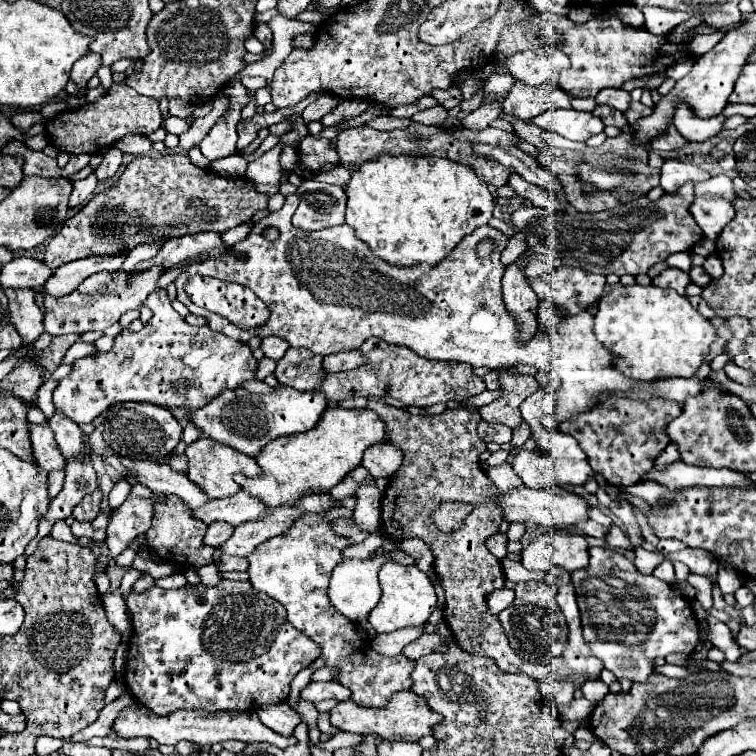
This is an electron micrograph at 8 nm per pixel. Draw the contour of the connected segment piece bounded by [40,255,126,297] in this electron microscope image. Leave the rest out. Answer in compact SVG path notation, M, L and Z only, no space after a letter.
M92 255L88 259L78 259L76 263L58 267L54 271L52 279L48 279L48 283L40 291L42 291L42 295L50 295L50 297L70 295L90 275L100 273L100 271L118 271L120 265L124 263L124 259L126 259L126 255L120 255L120 257L114 255L112 259Z

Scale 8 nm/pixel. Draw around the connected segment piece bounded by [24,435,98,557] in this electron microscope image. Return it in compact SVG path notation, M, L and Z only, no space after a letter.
M84 435L84 459L78 459L78 457L68 459L64 487L58 493L58 497L54 501L50 501L48 511L40 517L38 535L28 543L28 549L24 553L26 557L36 551L36 545L40 543L40 539L44 539L50 533L50 529L56 521L70 517L72 509L84 499L84 495L92 493L98 487L96 471L92 469L90 455L92 455L92 449L88 445L88 435Z

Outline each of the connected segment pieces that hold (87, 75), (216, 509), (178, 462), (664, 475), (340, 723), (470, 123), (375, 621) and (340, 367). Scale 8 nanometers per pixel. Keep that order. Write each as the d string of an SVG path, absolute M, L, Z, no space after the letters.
M88 53L84 59L78 59L72 67L72 81L78 85L80 93L86 91L86 83L96 75L98 67L100 67L100 55L96 53Z
M238 491L230 497L222 497L222 499L204 503L196 511L192 511L192 519L202 521L206 525L216 523L216 521L226 521L232 527L238 527L240 523L258 519L260 515L264 515L266 509L268 507L262 505L258 499L252 499L248 493Z
M180 453L180 455L172 455L170 461L168 461L170 469L172 471L180 471L180 473L186 473L188 471L188 459L186 459L186 453Z
M672 463L666 469L650 469L648 473L642 475L640 481L656 481L658 485L676 491L676 489L686 489L686 487L696 487L696 485L736 485L736 487L748 487L750 479L738 471L727 468L694 467L686 463Z
M402 691L390 697L390 701L384 707L364 707L354 703L352 699L338 703L330 711L330 723L348 733L358 733L358 731L380 731L374 733L386 741L418 741L424 735L432 733L432 725L440 723L440 715L434 711L428 711L428 703L424 703L424 697L418 697L412 691Z
M507 94L493 104L482 105L475 111L471 112L461 121L463 127L473 131L479 131L490 126L490 124L499 117L506 95Z
M386 561L380 569L380 585L382 585L382 599L368 617L376 633L392 633L404 627L422 627L428 621L430 613L436 609L434 585L426 577L426 573L422 573L414 565L404 567L404 565Z
M346 351L346 353L336 353L328 355L322 361L322 371L324 373L338 373L338 371L350 371L354 367L360 367L364 359L360 359L360 351Z

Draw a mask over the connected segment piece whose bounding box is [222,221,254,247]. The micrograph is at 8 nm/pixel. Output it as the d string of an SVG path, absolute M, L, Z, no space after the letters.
M250 221L250 223L244 223L244 225L238 225L238 227L234 227L234 229L228 229L228 231L224 231L222 233L222 239L224 239L224 243L226 245L236 245L236 243L240 243L242 239L246 239L248 237L248 233L252 231L252 227L254 227L254 221Z

